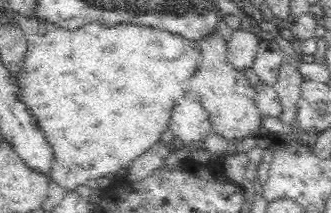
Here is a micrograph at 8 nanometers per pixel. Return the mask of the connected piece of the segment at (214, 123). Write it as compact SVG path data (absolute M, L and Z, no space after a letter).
M220 35L195 43L196 48L202 51L203 63L190 79L189 88L208 114L211 133L223 137L229 143L245 137L252 137L260 142L267 139L269 135L261 126L260 110L255 104L255 87L251 87L245 75L231 67L227 61L228 43Z

